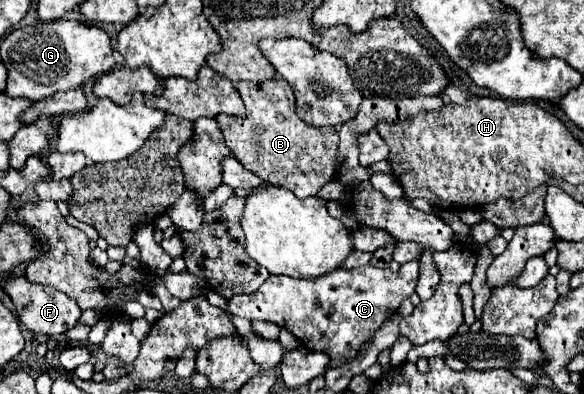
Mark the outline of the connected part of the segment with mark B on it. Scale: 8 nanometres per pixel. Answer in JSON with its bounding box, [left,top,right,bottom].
[216,78,340,198]

